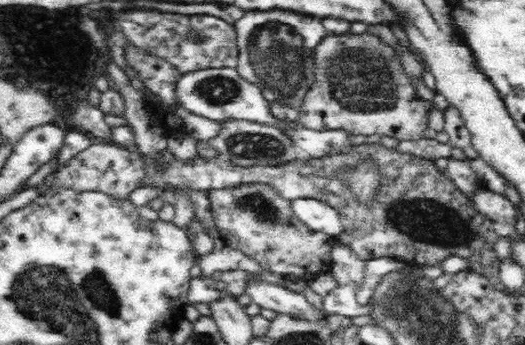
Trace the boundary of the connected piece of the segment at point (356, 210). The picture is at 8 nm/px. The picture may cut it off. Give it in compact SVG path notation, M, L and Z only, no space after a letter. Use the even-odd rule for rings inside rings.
M362 143L353 146L350 152L321 158L310 157L307 160L295 158L276 165L236 165L231 161L226 161L220 155L205 158L198 154L191 160L179 160L168 147L155 156L139 153L144 162L144 177L141 177L138 182L141 188L152 186L163 190L171 188L171 186L187 185L193 189L205 191L208 188L225 188L241 183L267 183L292 201L298 198L314 198L329 202L333 208L337 209L342 220L342 231L338 236L340 242L351 247L362 260L387 257L423 268L438 266L447 258L457 256L469 263L469 270L486 276L493 286L503 289L502 282L498 278L500 260L495 252L495 242L500 240L500 236L492 227L493 221L482 215L477 210L474 200L459 191L457 186L447 177L446 170L437 167L432 160L399 151L395 147L388 148L381 143L371 143L370 145ZM364 163L374 164L376 172L380 175L380 186L377 188L379 193L374 192L373 200L367 201L357 199L353 193L352 185L344 178L345 172L353 172L359 164Z

